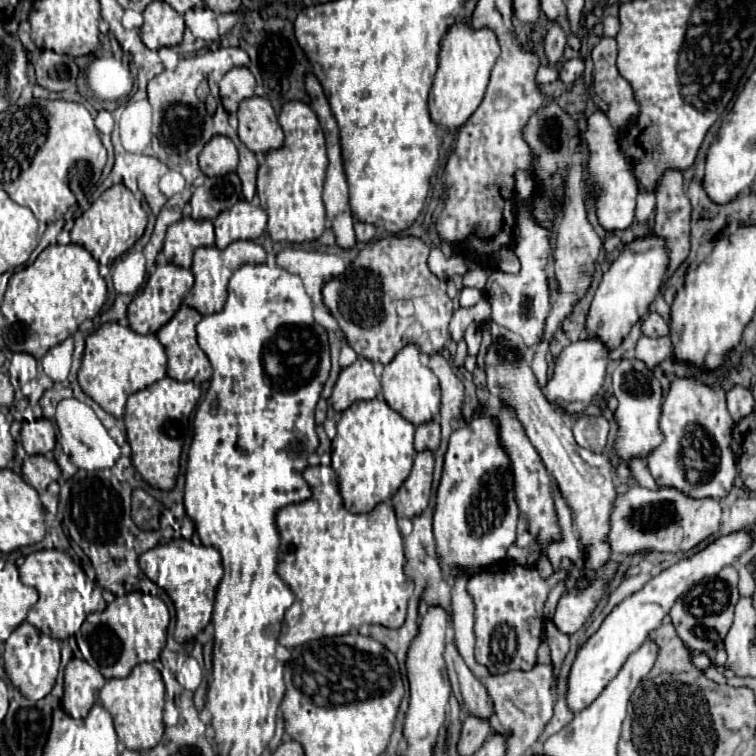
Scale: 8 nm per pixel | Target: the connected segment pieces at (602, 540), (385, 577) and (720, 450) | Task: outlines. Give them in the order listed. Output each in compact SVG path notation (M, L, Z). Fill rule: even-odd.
M505 335L493 337L491 345L487 347L487 355L485 355L487 387L489 387L491 395L499 399L501 405L511 407L511 409L515 411L515 415L517 415L517 419L521 421L521 425L523 425L523 429L525 429L529 441L533 443L533 447L535 447L537 453L541 455L543 463L545 463L545 467L547 467L547 471L551 473L553 481L559 485L561 493L565 495L567 503L571 505L571 509L573 509L573 513L575 513L573 523L575 523L575 527L577 527L577 531L579 531L579 539L581 539L579 543L585 547L585 571L587 571L587 577L593 577L593 573L595 573L601 565L605 565L605 563L609 561L609 555L611 555L611 547L609 547L609 543L607 543L607 533L609 533L609 515L611 515L613 499L615 499L615 495L617 495L617 493L615 493L615 475L613 475L611 459L609 459L607 453L593 453L593 451L589 451L589 449L579 447L579 445L575 443L575 439L573 439L571 425L569 425L567 417L565 417L559 409L555 409L555 405L549 403L547 397L543 395L543 391L541 391L541 387L537 385L537 379L535 379L531 368L534 352L538 349L537 344L520 352L517 359L509 359L510 349L521 351L513 339L509 339L509 337L505 337ZM495 343L499 343L503 349L495 349Z
M309 466L302 475L311 487L311 497L301 503L285 505L275 515L275 525L281 537L277 553L277 575L281 575L281 579L295 593L295 603L287 613L291 621L283 621L279 643L287 649L293 649L321 637L345 635L351 629L361 627L363 623L383 625L389 629L401 627L401 623L405 623L407 601L413 595L413 583L403 573L403 537L399 533L391 503L379 503L369 513L353 515L343 507L343 499L337 491L337 481L331 466Z
M677 377L661 401L659 427L663 441L647 455L647 469L657 485L677 487L693 499L723 499L731 491L737 475L729 449L733 419L725 405L725 391L715 385L705 385L695 377Z

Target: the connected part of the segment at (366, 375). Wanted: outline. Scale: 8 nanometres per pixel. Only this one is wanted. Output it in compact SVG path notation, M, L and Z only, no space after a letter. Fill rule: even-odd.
M359 357L353 365L341 371L333 387L331 405L337 413L341 413L355 401L373 399L379 393L379 389L381 385L373 373L373 363L365 357Z

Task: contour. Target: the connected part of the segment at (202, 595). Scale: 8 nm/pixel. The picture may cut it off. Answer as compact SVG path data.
M173 539L165 545L157 545L145 551L139 557L139 567L145 575L163 587L171 597L175 611L177 611L177 625L175 625L175 641L185 643L191 641L205 625L211 621L213 603L215 603L215 587L223 577L221 569L221 555L213 547L195 545L187 539Z

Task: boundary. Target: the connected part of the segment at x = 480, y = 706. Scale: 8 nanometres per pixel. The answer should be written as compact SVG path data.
M449 641L445 647L445 663L449 671L449 681L453 695L457 697L461 709L469 715L477 717L491 717L493 715L493 705L489 701L489 695L481 681L469 671L465 661L461 659L455 641Z

